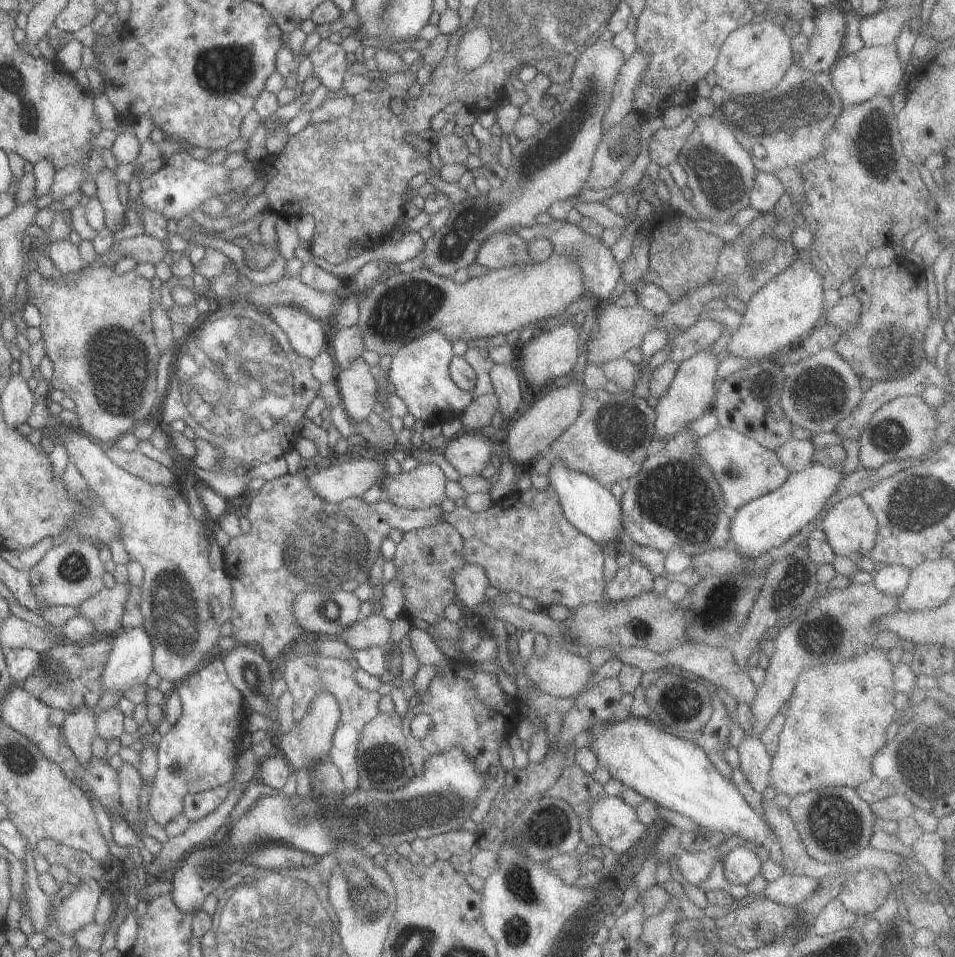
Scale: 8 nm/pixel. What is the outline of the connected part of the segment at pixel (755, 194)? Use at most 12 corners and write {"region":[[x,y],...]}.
{"region":[[757,171],[748,206],[769,213],[783,186],[773,173]]}

